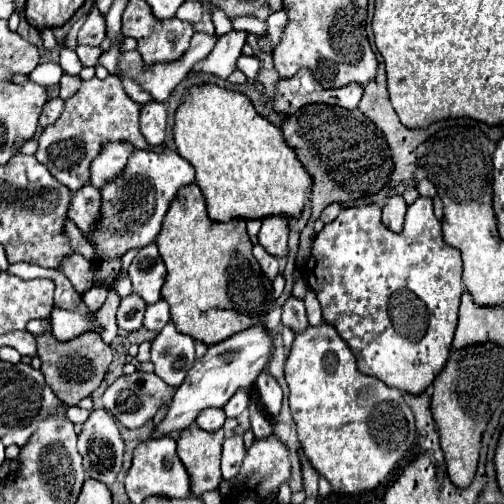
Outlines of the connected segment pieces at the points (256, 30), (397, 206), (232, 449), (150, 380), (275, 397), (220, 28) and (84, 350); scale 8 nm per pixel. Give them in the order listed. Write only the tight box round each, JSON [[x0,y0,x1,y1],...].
[[232,18,268,36],[382,196,406,232],[222,436,246,480],[104,372,174,428],[256,372,282,416],[207,5,233,35],[36,332,114,406]]

